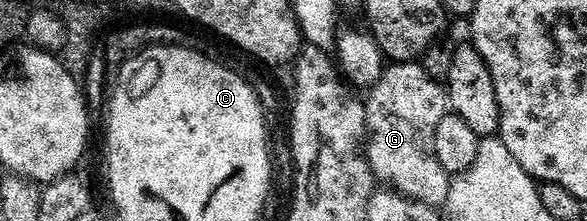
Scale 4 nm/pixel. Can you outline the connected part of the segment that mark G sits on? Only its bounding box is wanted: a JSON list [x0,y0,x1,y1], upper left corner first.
[363,62,447,200]

